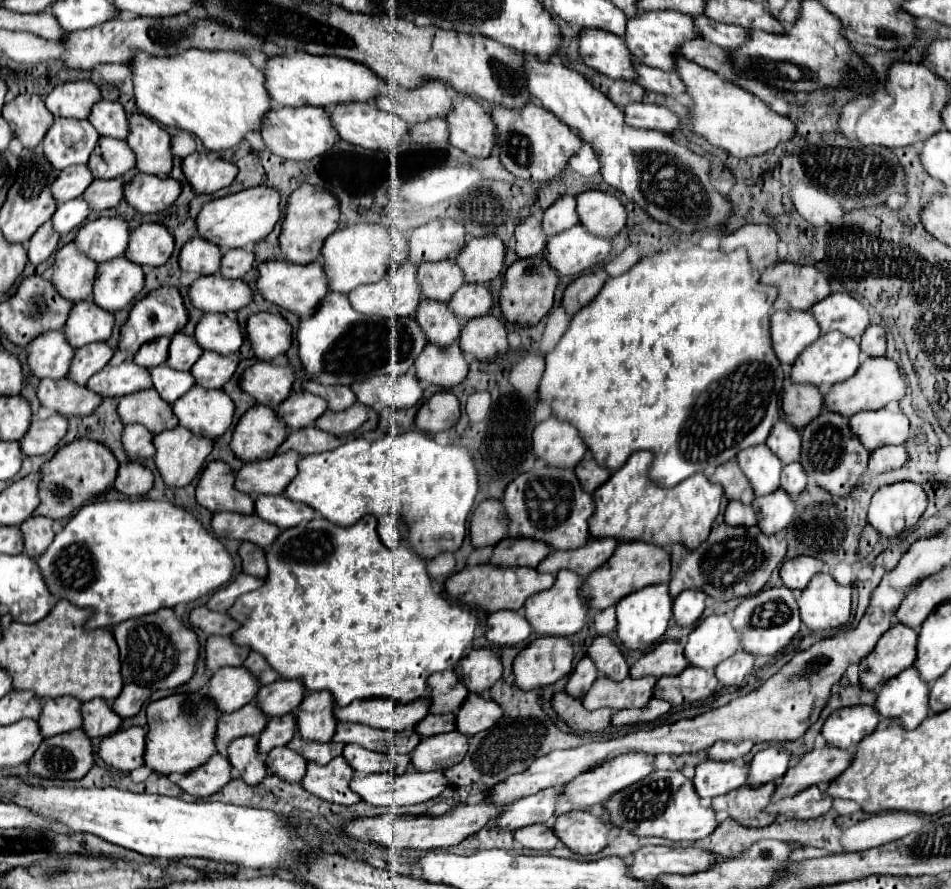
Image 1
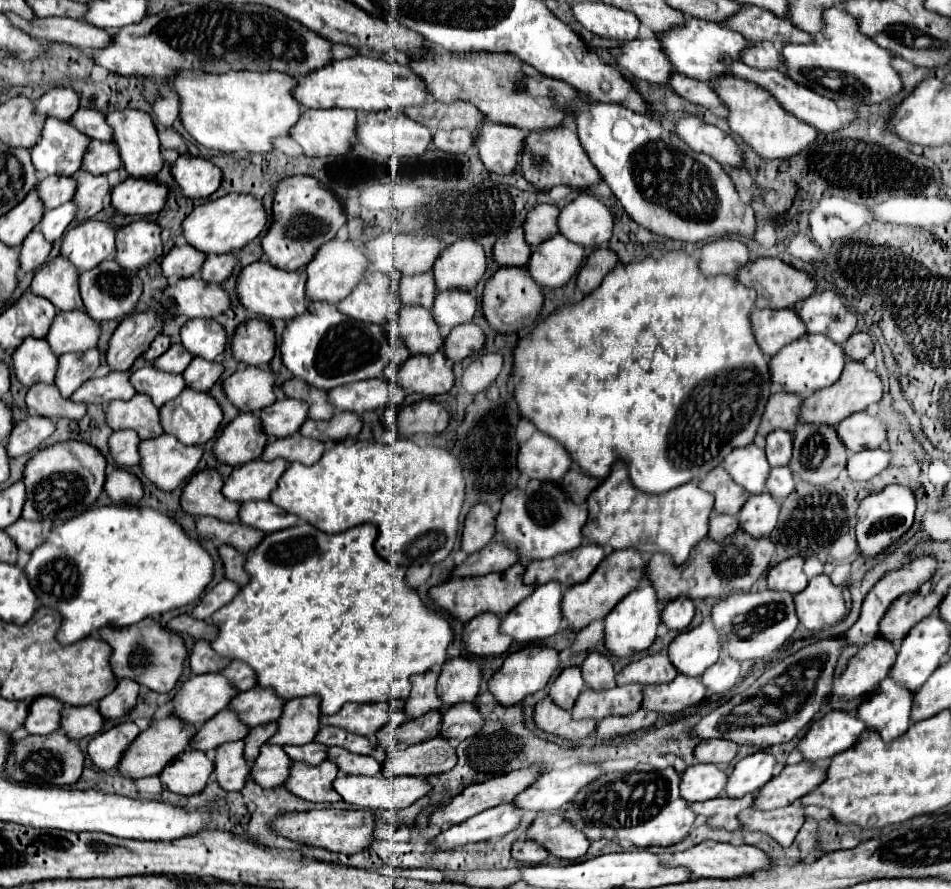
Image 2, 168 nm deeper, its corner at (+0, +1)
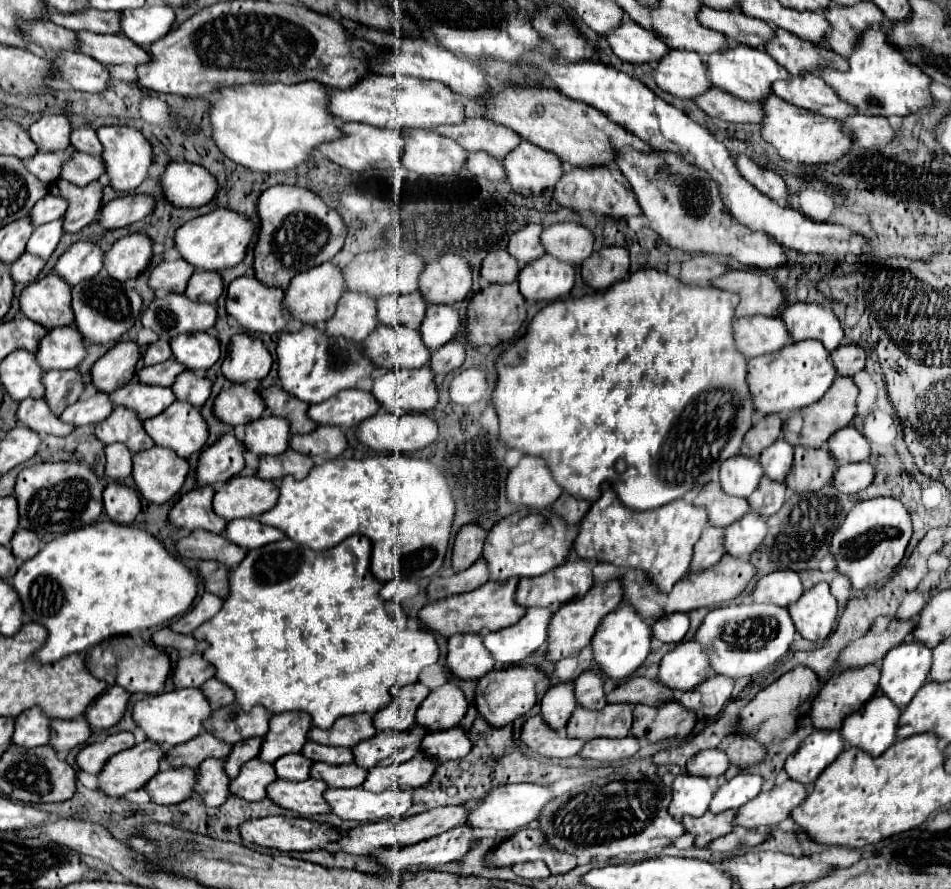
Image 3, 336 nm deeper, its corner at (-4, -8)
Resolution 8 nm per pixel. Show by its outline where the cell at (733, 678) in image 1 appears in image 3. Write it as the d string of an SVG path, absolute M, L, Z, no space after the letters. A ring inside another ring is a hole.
M713 675L691 691L679 693L677 703L693 713L701 713L705 719L713 719L729 701L733 691L733 679Z

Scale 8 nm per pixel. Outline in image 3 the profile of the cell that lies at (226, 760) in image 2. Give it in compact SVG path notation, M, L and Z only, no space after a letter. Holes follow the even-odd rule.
M205 759L197 769L197 783L193 787L197 795L201 795L207 807L219 807L227 801L229 795L229 779L223 771L221 759Z

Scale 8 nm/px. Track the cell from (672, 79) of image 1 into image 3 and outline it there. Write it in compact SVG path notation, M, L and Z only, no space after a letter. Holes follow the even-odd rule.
M711 89L697 97L695 103L709 115L731 123L761 123L765 111L759 103L747 103L735 95L723 93L721 89Z

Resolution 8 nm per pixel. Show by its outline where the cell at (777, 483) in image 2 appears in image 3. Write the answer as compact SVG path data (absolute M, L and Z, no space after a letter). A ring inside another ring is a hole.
M763 477L759 487L747 497L749 509L757 515L761 515L763 519L771 517L775 511L779 511L779 507L785 501L785 493L787 493L787 485L781 481L773 481Z

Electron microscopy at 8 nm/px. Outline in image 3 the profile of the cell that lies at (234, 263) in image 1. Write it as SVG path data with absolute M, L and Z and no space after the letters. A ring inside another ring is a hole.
M195 271L185 289L185 295L191 301L201 301L201 303L215 303L221 293L223 293L221 275L211 273L211 271L207 271L207 273Z

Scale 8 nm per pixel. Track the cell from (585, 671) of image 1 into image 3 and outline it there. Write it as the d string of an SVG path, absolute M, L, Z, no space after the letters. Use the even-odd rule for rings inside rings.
M559 683L559 685L551 687L541 699L543 721L555 731L565 729L567 719L571 717L571 713L577 707L571 687L573 687L573 683Z

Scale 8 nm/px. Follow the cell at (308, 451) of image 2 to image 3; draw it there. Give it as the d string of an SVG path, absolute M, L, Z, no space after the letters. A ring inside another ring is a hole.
M287 449L283 455L261 457L257 475L259 475L259 479L267 479L267 481L281 479L285 475L291 475L295 479L303 479L307 475L307 471L311 471L311 469L313 469L311 457Z

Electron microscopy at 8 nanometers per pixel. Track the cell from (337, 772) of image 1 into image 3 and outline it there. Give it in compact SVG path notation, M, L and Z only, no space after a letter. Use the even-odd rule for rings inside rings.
M277 779L267 787L267 797L283 809L295 811L301 817L311 817L317 813L329 813L327 801L323 799L323 791L327 785L317 779L307 781L283 781Z

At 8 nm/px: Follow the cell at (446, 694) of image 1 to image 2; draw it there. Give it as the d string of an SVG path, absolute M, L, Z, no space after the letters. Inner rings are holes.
M427 672L427 674L419 674L415 678L411 678L413 690L411 690L411 698L407 698L405 702L405 712L409 718L419 718L431 710L445 710L445 704L441 702L441 698L437 696L437 672Z

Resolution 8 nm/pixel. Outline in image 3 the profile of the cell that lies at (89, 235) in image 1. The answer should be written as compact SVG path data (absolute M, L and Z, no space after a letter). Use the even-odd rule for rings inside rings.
M77 241L55 263L55 273L71 287L95 277L103 267L103 249L91 241Z

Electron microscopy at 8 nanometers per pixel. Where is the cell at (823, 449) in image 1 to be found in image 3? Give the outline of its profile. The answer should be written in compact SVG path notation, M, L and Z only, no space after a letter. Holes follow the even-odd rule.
M795 447L793 467L785 477L785 485L793 493L819 491L823 485L827 485L831 481L835 467L837 467L837 463L831 459L827 449Z

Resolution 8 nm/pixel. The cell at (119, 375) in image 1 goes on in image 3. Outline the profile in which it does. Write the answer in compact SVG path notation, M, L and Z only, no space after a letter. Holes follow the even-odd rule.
M93 393L89 397L81 397L79 401L75 401L73 405L69 405L59 419L63 423L71 423L73 427L81 427L81 425L97 425L103 419L107 419L107 415L111 415L113 411L113 403L109 401L107 393Z

